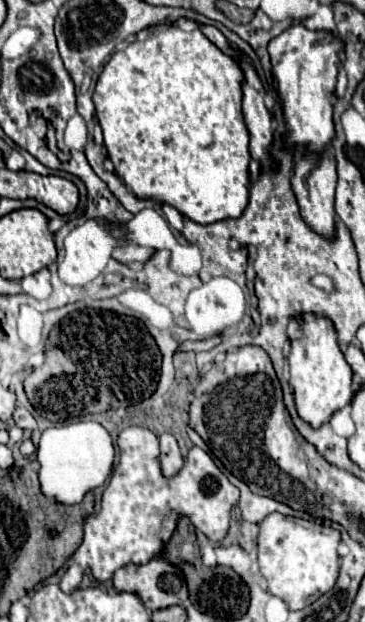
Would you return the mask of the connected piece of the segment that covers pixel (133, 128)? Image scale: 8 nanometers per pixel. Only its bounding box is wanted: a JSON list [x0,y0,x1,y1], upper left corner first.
[93,25,251,225]

